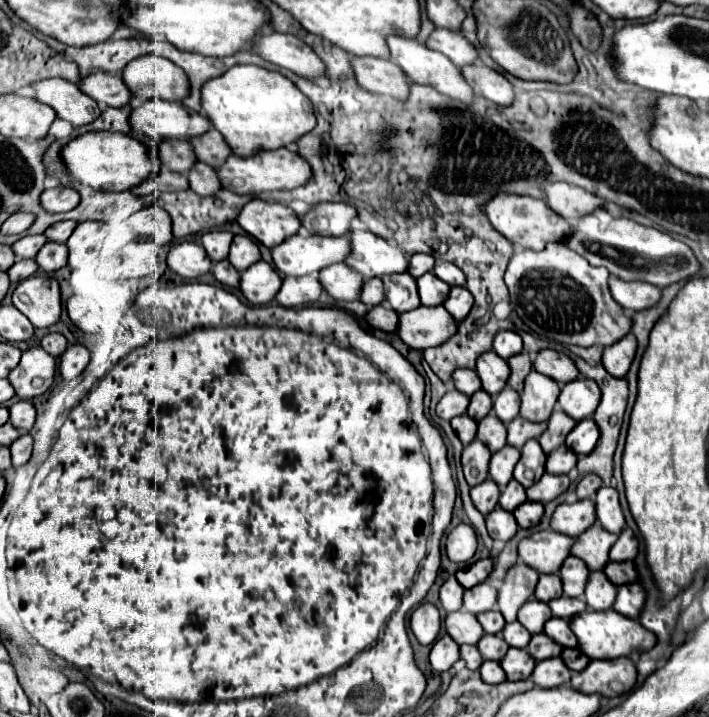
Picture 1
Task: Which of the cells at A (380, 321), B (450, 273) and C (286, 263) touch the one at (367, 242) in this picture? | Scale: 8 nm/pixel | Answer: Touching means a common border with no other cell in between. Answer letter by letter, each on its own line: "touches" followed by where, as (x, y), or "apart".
A: apart
B: apart
C: touches (350, 247)

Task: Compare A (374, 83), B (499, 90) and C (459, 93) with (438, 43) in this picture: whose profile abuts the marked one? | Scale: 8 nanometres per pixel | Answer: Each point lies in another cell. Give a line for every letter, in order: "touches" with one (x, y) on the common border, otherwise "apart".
A: apart
B: touches (469, 64)
C: touches (443, 55)

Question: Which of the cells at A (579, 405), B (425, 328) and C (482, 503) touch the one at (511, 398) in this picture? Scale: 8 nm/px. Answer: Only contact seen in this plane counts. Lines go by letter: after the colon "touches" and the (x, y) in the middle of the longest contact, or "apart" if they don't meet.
A: apart
B: apart
C: apart

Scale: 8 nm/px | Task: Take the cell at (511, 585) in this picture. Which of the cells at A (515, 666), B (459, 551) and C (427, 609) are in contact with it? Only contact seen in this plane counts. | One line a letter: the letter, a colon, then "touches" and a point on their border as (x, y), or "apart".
A: apart
B: apart
C: apart

